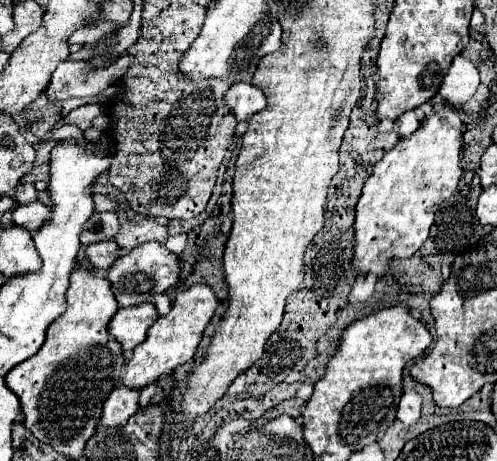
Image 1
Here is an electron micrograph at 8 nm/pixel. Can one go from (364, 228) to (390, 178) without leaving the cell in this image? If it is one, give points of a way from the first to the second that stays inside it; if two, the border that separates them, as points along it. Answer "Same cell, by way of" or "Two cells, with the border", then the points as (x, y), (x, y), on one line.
Same cell, by way of (376, 203)

